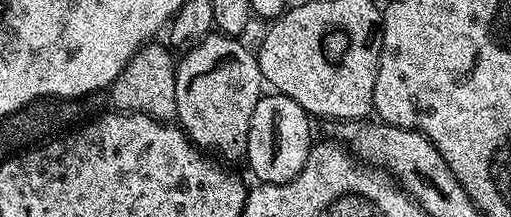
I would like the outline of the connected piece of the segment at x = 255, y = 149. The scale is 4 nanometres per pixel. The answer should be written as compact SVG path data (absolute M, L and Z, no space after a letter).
M276 91L266 92L255 103L255 115L251 115L251 131L247 135L247 151L244 160L263 185L287 183L303 171L309 162L309 150L315 144L313 129L309 126L310 114L295 99Z

